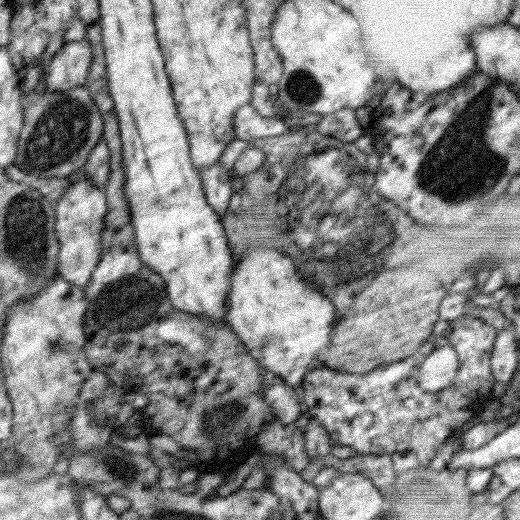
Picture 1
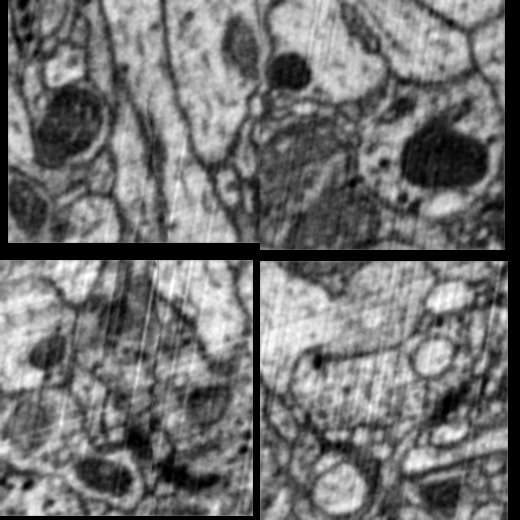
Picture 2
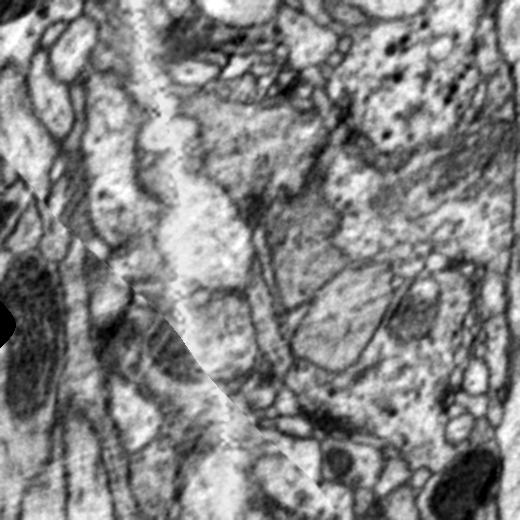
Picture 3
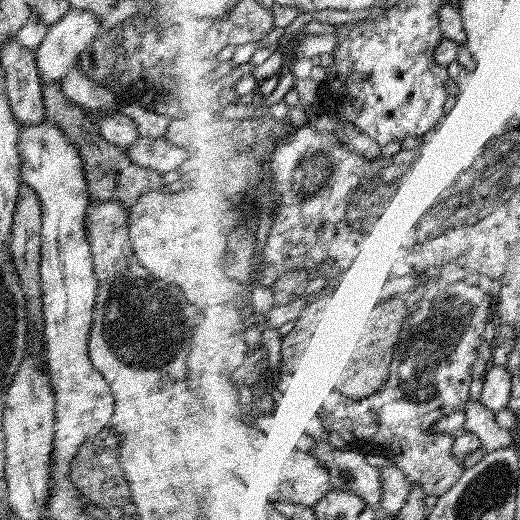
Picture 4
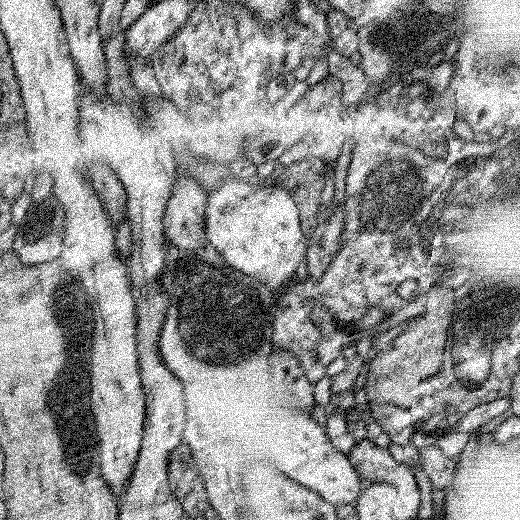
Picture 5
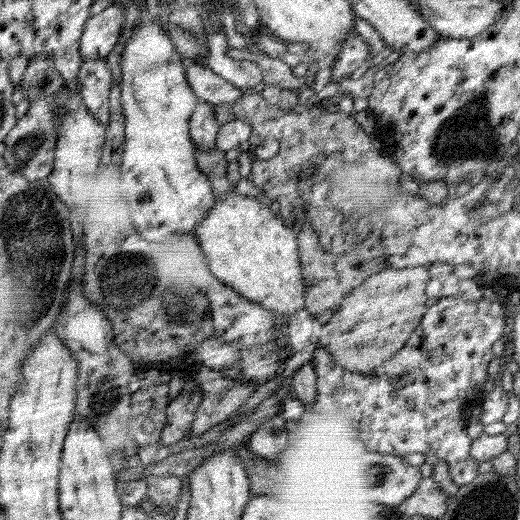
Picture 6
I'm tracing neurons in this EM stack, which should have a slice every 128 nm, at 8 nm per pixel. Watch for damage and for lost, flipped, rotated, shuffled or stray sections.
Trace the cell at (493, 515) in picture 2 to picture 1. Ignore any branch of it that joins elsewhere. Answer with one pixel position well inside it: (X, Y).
(486, 519)

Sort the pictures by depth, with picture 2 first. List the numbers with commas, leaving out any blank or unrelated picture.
2, 1, 6, 3, 4, 5

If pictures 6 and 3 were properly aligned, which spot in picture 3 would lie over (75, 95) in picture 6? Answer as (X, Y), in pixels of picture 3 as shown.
(30, 129)

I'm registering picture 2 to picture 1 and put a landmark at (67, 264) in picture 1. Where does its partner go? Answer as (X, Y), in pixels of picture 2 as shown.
(60, 272)

